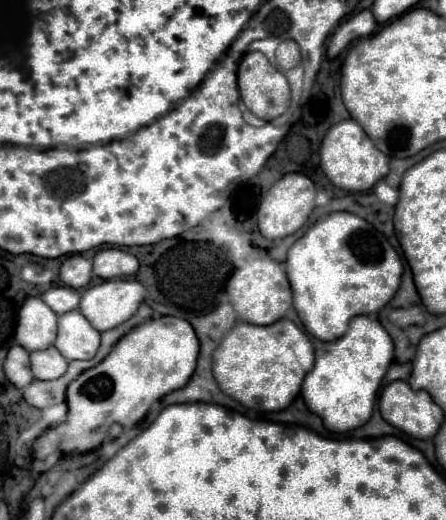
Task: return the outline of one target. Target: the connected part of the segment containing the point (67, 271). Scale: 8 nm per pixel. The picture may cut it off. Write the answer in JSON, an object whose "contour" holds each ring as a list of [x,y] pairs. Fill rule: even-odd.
{"contour":[[[70,255],[60,267],[60,279],[72,289],[86,287],[92,279],[92,261],[82,255]]]}

